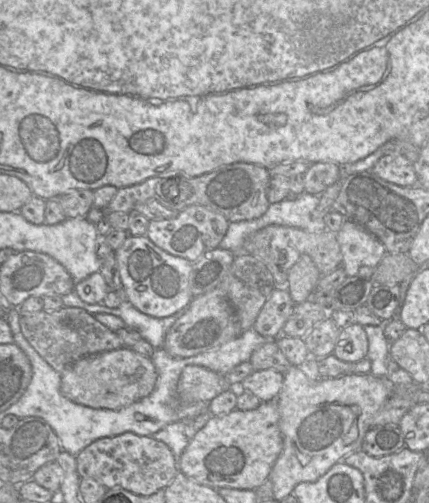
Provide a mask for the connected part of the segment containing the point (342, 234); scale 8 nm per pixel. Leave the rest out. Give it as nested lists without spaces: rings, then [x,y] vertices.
[[[345,220],[336,232],[347,277],[362,267],[376,267],[387,254],[384,245],[370,232],[351,220]]]

